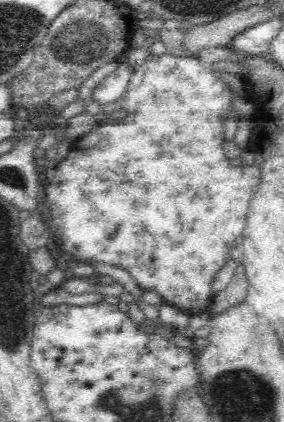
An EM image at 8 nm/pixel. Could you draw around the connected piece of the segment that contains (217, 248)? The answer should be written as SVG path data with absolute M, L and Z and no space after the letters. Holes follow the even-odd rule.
M165 52L159 57L150 56L145 63L136 67L130 81L128 81L124 95L118 101L102 106L101 120L96 129L88 137L79 137L77 138L78 141L74 140L72 142L70 151L67 154L68 157L56 166L55 178L46 187L46 205L50 207L52 225L54 225L54 231L60 237L62 245L64 245L64 251L76 255L76 257L84 257L84 259L74 259L73 257L73 261L108 263L120 266L130 272L142 291L155 291L164 298L164 303L179 308L187 315L207 311L208 307L212 305L212 297L215 295L212 293L210 284L214 279L214 275L228 261L230 247L234 245L236 237L242 235L244 219L246 219L246 213L248 213L246 209L249 209L250 200L255 192L254 189L256 189L253 185L250 187L252 182L238 179L238 177L246 175L244 173L246 167L232 167L228 163L224 151L222 151L222 143L224 143L222 123L224 123L224 115L230 113L230 109L232 109L233 97L234 95L229 91L228 86L221 81L220 72L213 71L210 65L202 64L194 56L174 57ZM74 145L76 145L76 149L80 153L72 151Z

